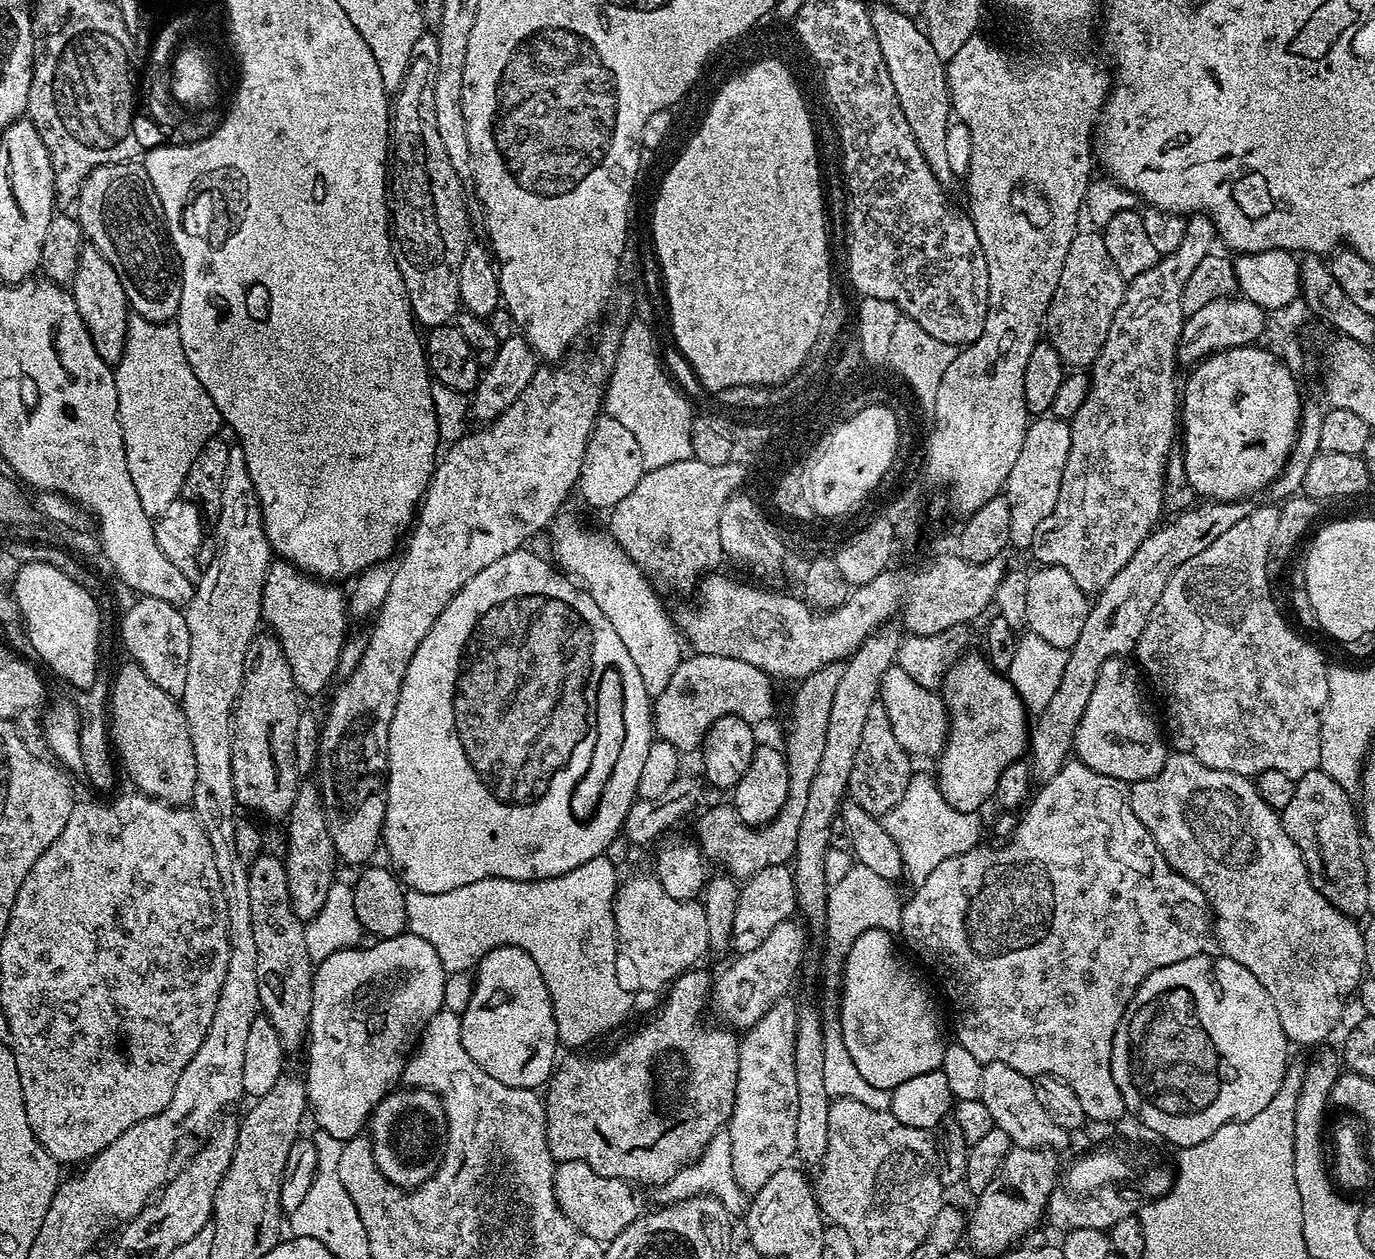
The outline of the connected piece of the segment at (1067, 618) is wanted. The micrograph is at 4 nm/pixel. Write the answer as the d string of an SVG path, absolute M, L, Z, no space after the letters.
M1051 566L1037 567L1037 572L1032 572L1028 577L1028 584L1025 585L1024 615L1023 619L1028 620L1027 627L1038 638L1046 638L1050 646L1058 646L1065 650L1072 648L1074 642L1078 642L1078 634L1082 634L1082 622L1086 622L1090 607L1089 597L1066 574L1066 570Z

